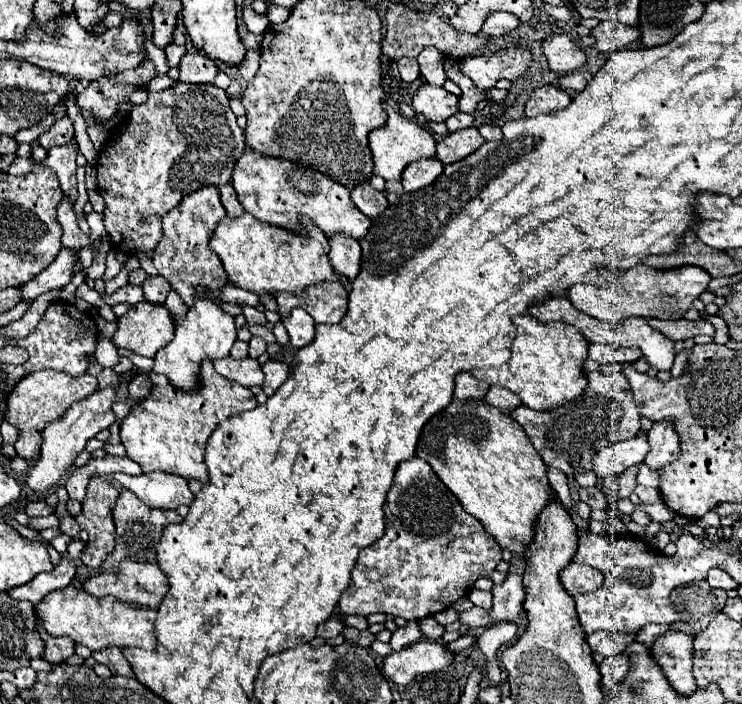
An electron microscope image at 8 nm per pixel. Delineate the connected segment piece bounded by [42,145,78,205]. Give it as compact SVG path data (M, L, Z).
M66 145L66 147L52 147L48 151L48 157L42 161L44 167L50 167L62 185L64 195L72 205L78 199L78 189L76 189L76 149L78 145Z

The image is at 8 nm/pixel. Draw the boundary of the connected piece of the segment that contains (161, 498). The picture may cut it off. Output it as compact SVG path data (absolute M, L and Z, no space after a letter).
M156 471L144 473L140 477L130 477L124 473L112 473L110 481L118 483L120 489L136 493L140 501L154 509L178 509L180 505L192 505L194 493L188 487L188 481L180 475Z

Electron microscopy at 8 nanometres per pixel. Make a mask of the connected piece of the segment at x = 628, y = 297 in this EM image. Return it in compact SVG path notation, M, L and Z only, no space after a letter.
M640 263L624 271L616 285L596 287L596 285L586 285L586 283L576 283L568 291L568 299L578 311L596 319L604 319L604 321L624 321L636 315L658 317L658 319L680 319L690 309L692 301L698 299L700 293L706 291L710 279L712 277L708 277L704 269L696 269L692 265L662 271L662 269L652 269Z

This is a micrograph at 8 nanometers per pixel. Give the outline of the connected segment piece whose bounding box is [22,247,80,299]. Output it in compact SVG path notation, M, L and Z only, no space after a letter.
M62 247L52 265L48 265L48 269L44 269L32 281L22 285L24 299L36 299L40 293L68 285L74 277L74 265L78 263L78 259L80 259L78 251L74 251L72 247Z

